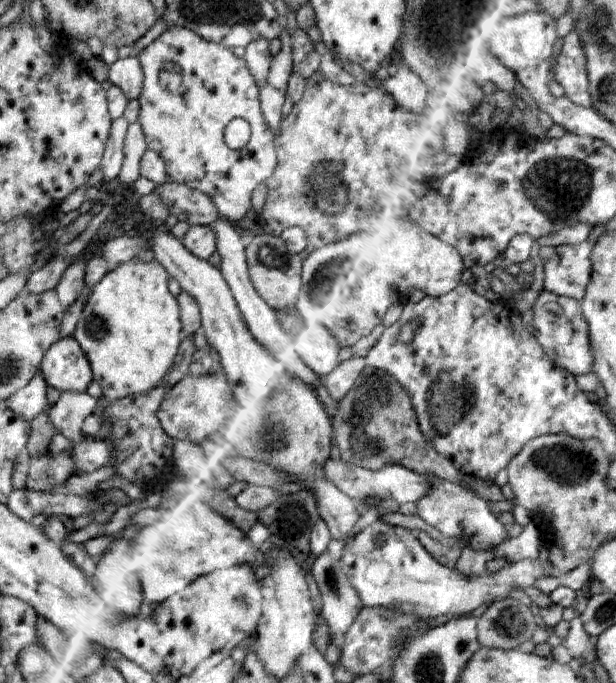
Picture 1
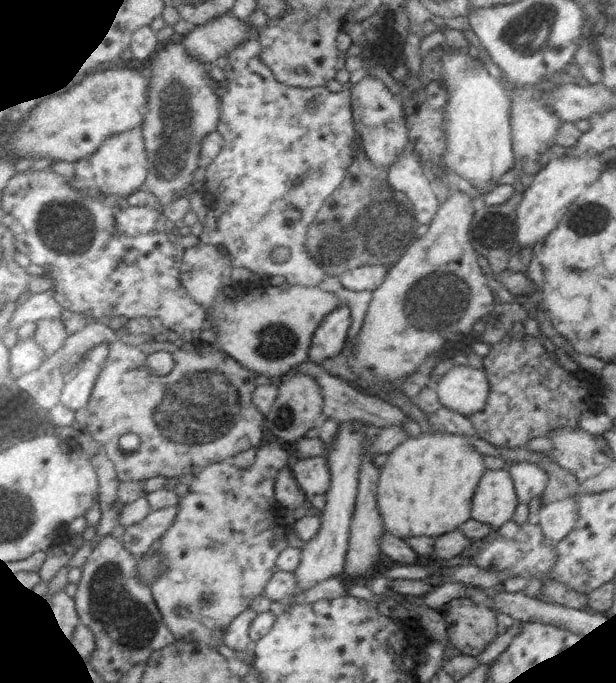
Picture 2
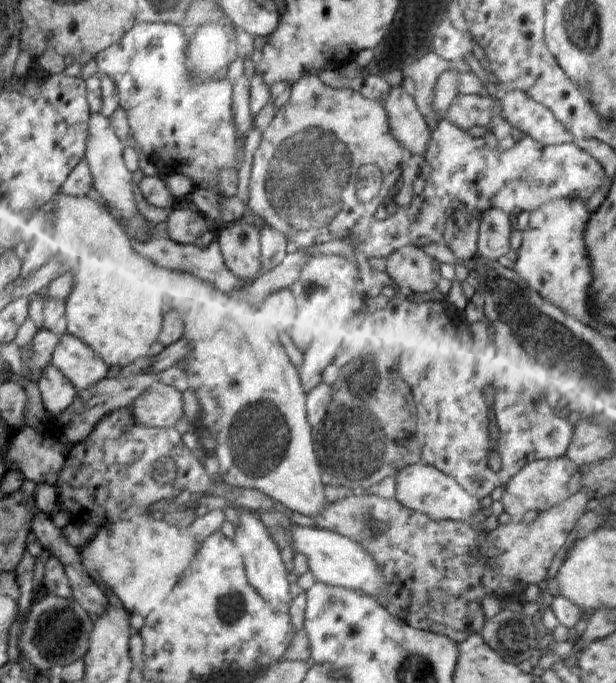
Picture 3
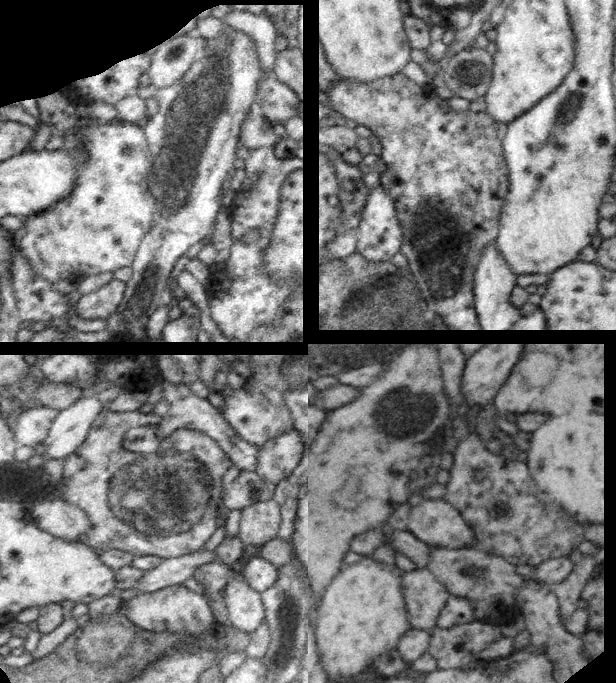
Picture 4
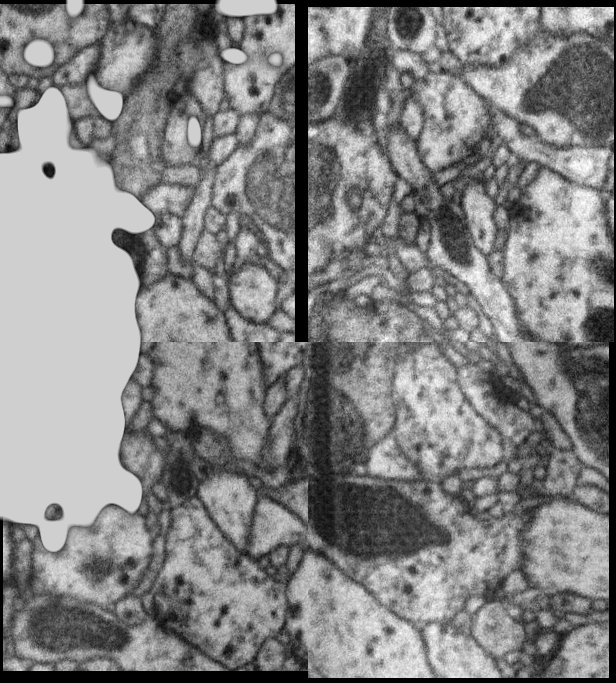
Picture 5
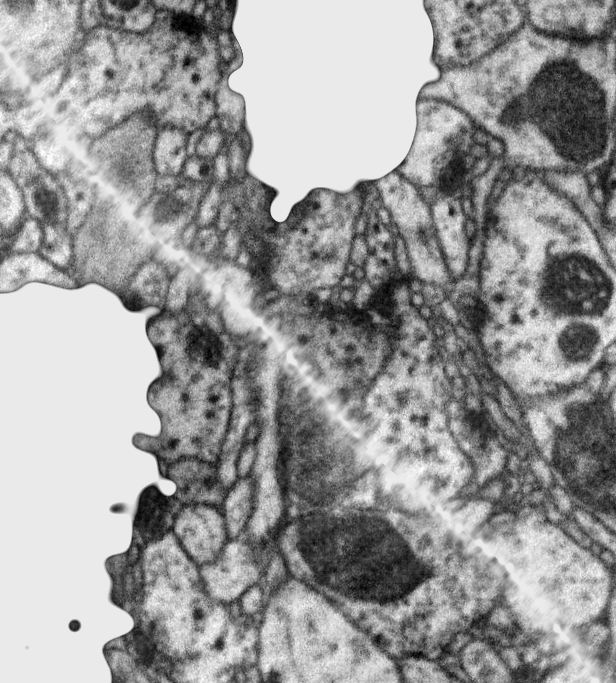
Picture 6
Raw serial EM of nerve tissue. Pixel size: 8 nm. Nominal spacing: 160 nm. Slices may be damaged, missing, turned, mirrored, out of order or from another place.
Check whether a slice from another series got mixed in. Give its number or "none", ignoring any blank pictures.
none

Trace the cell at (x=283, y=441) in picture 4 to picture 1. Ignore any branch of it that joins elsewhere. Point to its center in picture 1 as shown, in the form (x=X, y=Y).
(x=316, y=345)

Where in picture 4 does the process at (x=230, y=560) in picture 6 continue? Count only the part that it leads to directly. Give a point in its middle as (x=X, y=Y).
(x=495, y=279)

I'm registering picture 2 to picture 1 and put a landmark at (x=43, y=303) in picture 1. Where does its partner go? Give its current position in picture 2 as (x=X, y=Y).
(x=458, y=555)

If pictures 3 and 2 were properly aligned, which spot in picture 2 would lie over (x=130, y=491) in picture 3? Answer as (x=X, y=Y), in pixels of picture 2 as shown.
(x=562, y=379)

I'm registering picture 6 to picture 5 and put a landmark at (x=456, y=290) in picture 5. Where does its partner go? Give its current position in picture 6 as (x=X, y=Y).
(x=437, y=303)

